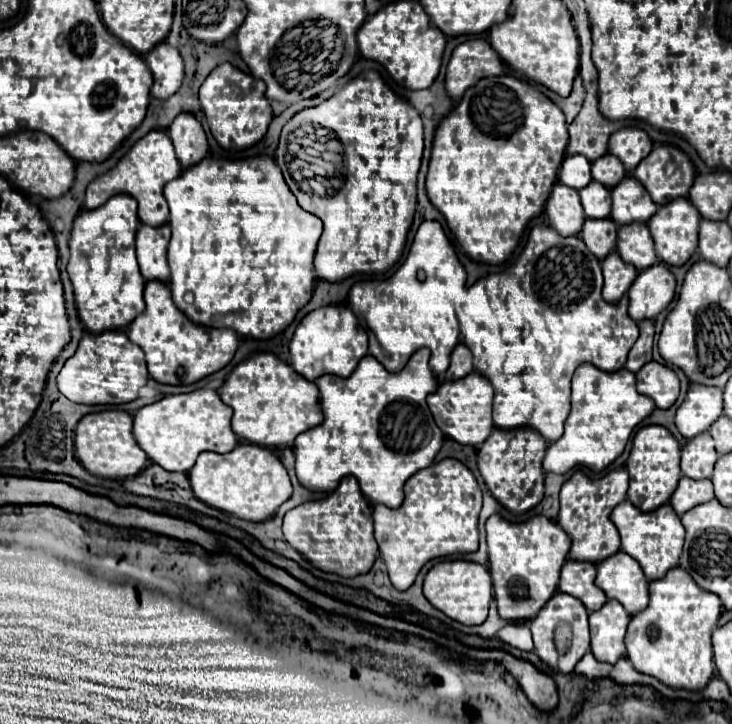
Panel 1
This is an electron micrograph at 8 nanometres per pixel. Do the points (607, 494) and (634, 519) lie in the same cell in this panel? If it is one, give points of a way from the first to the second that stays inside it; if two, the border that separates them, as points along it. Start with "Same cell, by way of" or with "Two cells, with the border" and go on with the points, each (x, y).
Two cells, with the border (620, 550), (620, 535), (610, 516), (613, 509), (627, 499)

